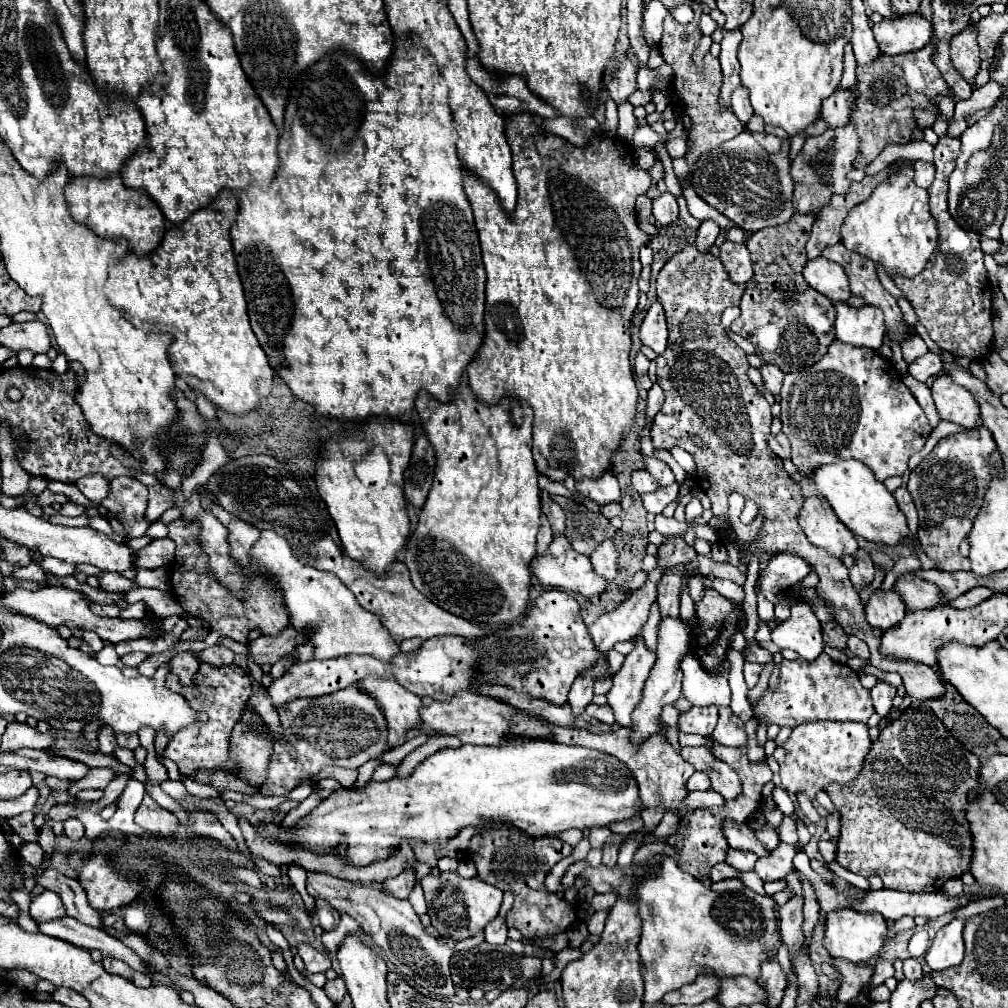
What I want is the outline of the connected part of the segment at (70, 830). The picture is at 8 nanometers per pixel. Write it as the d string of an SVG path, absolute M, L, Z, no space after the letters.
M69 818L63 822L65 832L68 833L69 839L79 841L85 835L85 828L82 823L76 818Z

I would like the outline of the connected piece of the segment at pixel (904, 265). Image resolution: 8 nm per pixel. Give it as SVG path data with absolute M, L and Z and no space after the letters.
M913 168L895 172L885 184L879 184L873 194L849 210L841 226L841 242L847 250L871 258L893 276L917 276L923 272L931 254L937 250L939 232L929 208L929 194L913 182Z

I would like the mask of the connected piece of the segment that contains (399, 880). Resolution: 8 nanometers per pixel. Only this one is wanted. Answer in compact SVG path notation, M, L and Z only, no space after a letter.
M403 870L397 878L387 878L387 880L383 882L385 892L391 892L391 894L393 894L395 898L399 898L399 900L409 898L413 886L415 886L415 874L409 872L409 870Z

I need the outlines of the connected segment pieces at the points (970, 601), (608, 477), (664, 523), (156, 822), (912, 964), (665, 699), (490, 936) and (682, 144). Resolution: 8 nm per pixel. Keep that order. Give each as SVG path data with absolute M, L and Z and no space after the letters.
M977 586L977 588L971 588L969 592L961 594L959 598L951 600L951 604L949 604L949 606L953 606L953 608L973 608L973 606L981 604L983 600L991 598L993 594L995 594L995 592L993 592L991 588L985 588L985 586Z
M605 472L599 480L583 480L577 482L577 490L591 498L597 504L609 504L609 502L619 502L621 500L621 488L617 478L611 472Z
M655 516L655 530L661 532L663 536L683 536L687 532L685 522L677 522L675 518L665 518L665 516Z
M145 793L144 798L136 810L134 821L153 834L176 840L178 820L174 814L161 808L154 800Z
M909 958L905 962L905 978L909 980L919 980L923 976L923 968L921 968L921 962L915 960L915 958Z
M663 620L661 628L659 628L659 646L657 646L657 662L651 668L651 674L645 682L645 690L643 690L643 698L641 704L637 706L637 712L633 712L633 740L637 740L637 744L641 740L645 740L645 736L655 734L657 732L657 716L661 714L661 708L665 704L673 704L677 700L677 696L681 694L681 678L683 672L679 668L681 658L687 654L689 650L689 626L683 624L681 620Z
M497 916L495 922L489 922L485 928L485 940L489 944L505 944L507 942L507 926L505 926L505 918Z
M673 138L673 140L669 140L667 144L667 152L669 152L669 156L673 158L673 156L685 156L685 152L687 152L687 138Z

